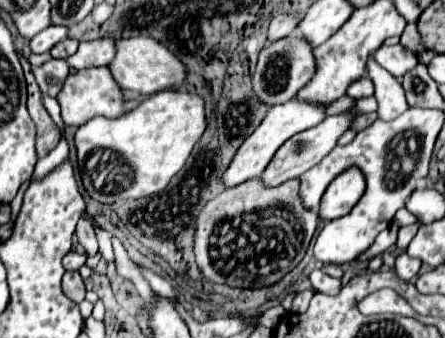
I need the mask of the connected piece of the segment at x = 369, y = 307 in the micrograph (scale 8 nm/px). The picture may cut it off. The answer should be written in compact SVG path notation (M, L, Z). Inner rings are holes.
M380 289L372 295L368 295L366 299L362 299L358 303L358 309L364 315L376 315L376 313L398 313L404 317L420 317L418 313L414 313L414 309L410 307L410 303L400 297L394 289Z

